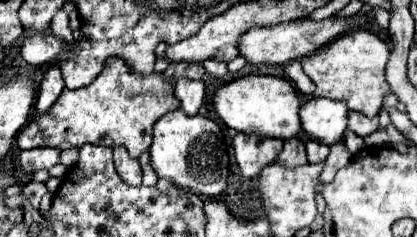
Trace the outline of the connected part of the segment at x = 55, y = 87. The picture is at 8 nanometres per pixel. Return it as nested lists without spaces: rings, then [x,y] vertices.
[[[57,64],[49,66],[45,72],[43,72],[43,80],[39,84],[39,92],[37,92],[37,102],[35,102],[35,108],[39,114],[47,112],[47,108],[51,108],[51,104],[59,98],[61,90],[65,88],[65,82],[63,82],[63,76],[61,76],[61,70]]]

